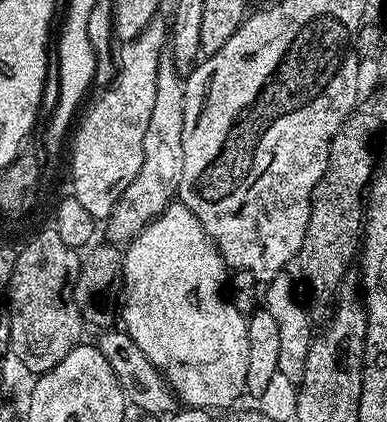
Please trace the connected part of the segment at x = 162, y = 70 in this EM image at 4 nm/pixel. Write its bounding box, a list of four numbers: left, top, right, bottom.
[106,55,186,241]

